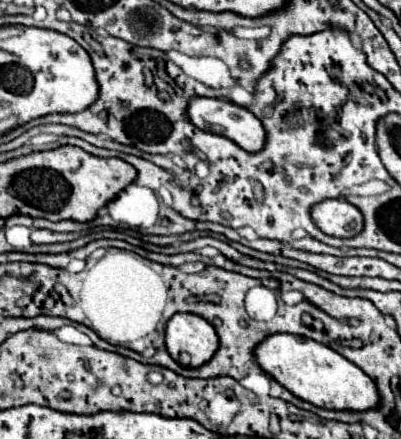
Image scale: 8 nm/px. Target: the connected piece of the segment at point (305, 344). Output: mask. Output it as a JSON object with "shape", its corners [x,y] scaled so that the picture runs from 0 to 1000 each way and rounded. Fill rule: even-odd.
{"shape":[[[681,759],[661,768],[636,790],[631,804],[636,804],[636,822],[666,854],[676,854],[691,872],[701,872],[746,909],[771,913],[791,927],[910,936],[910,932],[935,932],[945,923],[945,895],[935,872],[890,831],[865,822],[820,786],[791,781],[751,763]]]}

